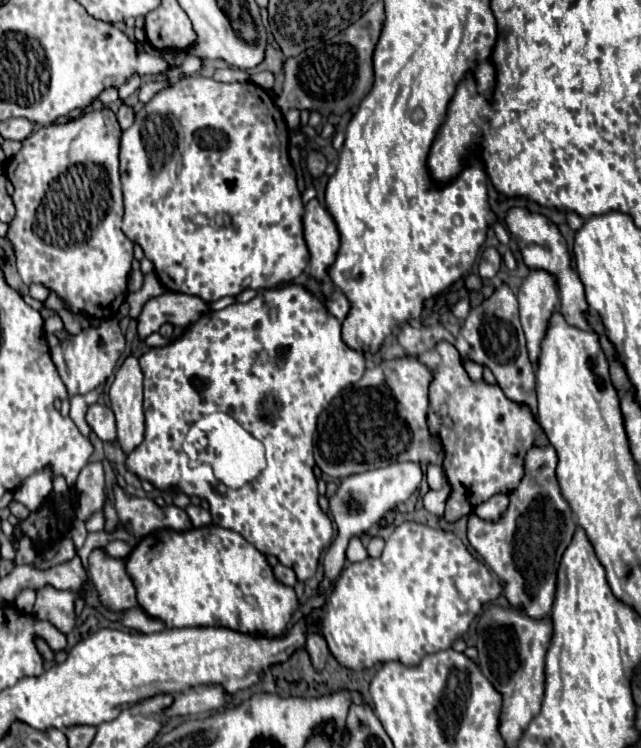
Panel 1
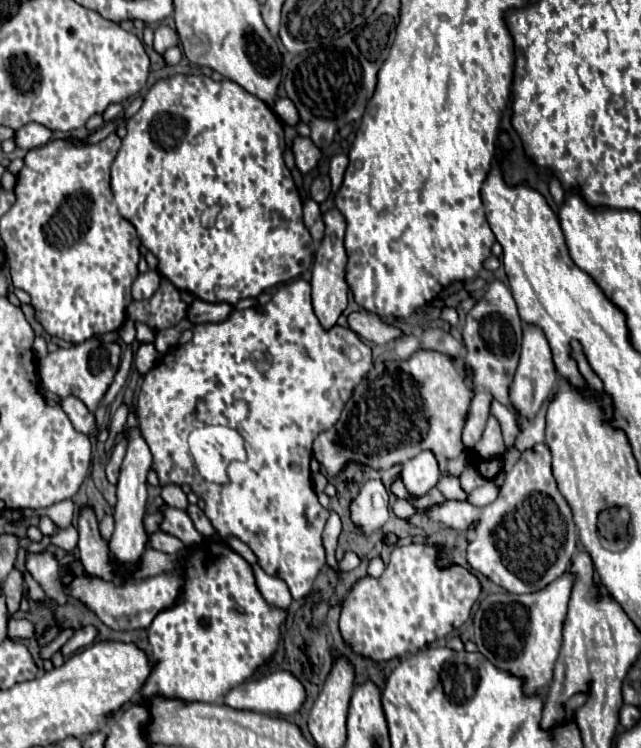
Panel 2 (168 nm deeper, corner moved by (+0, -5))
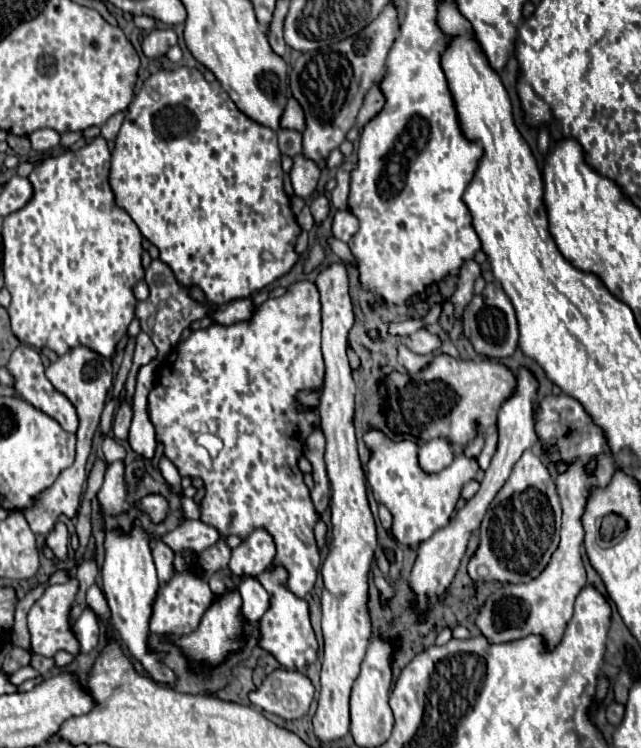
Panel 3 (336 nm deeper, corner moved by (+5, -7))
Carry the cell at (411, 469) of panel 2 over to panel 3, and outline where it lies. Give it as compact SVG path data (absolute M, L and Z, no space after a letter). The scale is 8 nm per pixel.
M431 439L419 449L419 465L427 473L439 473L453 463L453 449L447 439Z

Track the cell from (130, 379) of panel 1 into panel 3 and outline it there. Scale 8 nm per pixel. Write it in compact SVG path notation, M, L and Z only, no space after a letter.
M135 523L129 535L123 535L121 531L107 531L105 563L101 575L103 575L103 591L111 607L113 625L119 631L121 641L129 649L131 657L135 657L143 665L143 669L151 675L153 681L173 683L175 673L165 665L165 653L157 653L149 649L149 619L159 589L159 581L157 581L157 571L153 565L147 535L139 527L139 523Z

